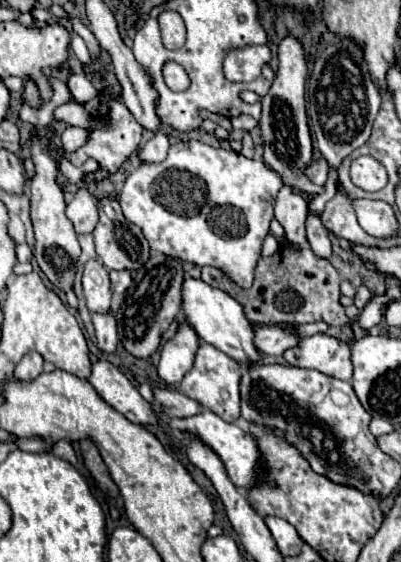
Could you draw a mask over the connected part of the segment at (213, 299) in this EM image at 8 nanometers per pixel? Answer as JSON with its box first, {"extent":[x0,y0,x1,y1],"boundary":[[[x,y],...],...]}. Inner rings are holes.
{"extent":[181,276,259,364],"boundary":[[[185,276],[181,294],[183,294],[183,304],[181,304],[183,314],[185,314],[187,322],[191,324],[191,328],[195,330],[199,340],[209,342],[211,346],[219,348],[221,352],[225,352],[227,356],[231,356],[233,360],[237,360],[241,364],[259,362],[259,352],[253,346],[251,322],[243,314],[237,300],[233,300],[227,292],[209,286],[201,278],[191,278],[191,276]]]}

